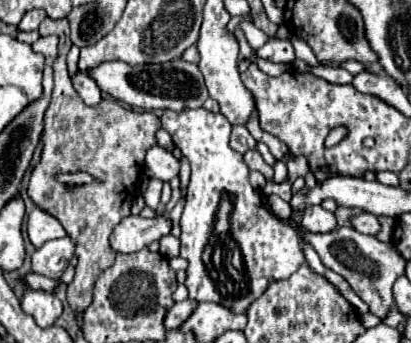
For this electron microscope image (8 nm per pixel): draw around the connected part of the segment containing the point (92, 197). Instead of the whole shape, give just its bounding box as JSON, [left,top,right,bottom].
[29,19,159,311]

